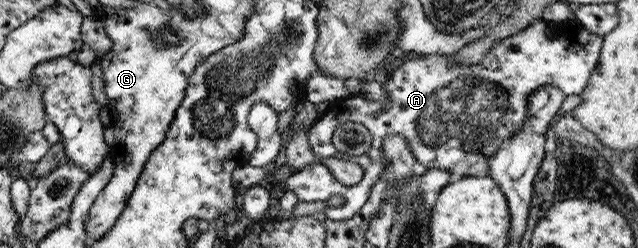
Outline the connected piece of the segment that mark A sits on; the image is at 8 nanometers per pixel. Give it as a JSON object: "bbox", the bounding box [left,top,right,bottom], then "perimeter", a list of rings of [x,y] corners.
{"bbox":[286,19,603,221],"perimeter":[[[544,19],[533,22],[522,31],[505,37],[500,41],[494,41],[494,45],[486,52],[486,55],[474,65],[459,64],[453,62],[447,56],[425,54],[410,56],[402,65],[396,67],[386,77],[383,77],[383,87],[387,91],[389,104],[383,104],[376,100],[366,100],[359,96],[340,98],[329,102],[329,113],[322,116],[308,131],[308,143],[314,156],[321,159],[336,157],[344,160],[331,143],[335,128],[346,122],[361,123],[366,126],[374,139],[368,153],[354,157],[354,165],[363,167],[363,179],[354,186],[344,186],[334,179],[334,175],[320,161],[314,165],[307,165],[297,171],[295,177],[286,180],[288,190],[292,191],[300,201],[328,201],[334,195],[344,198],[344,203],[339,207],[326,206],[324,213],[328,219],[342,221],[350,219],[370,198],[372,187],[383,175],[384,155],[382,155],[382,142],[392,134],[406,137],[406,144],[412,152],[416,162],[421,163],[428,170],[437,167],[450,173],[450,183],[458,182],[467,176],[477,176],[489,168],[488,157],[500,148],[502,142],[512,138],[524,124],[524,107],[530,105],[530,96],[542,86],[558,86],[567,96],[581,95],[587,86],[591,73],[598,63],[603,37],[594,35],[583,28],[576,19],[570,23],[555,23]]]}

